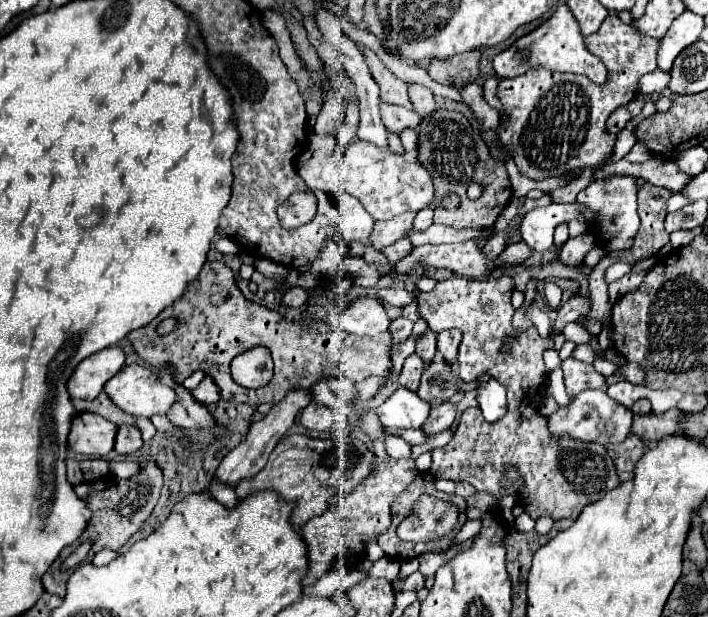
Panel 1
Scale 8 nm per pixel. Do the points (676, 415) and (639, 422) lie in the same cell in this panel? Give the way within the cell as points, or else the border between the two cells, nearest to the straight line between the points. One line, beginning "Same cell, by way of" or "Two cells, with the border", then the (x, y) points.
Same cell, by way of (667, 417)

